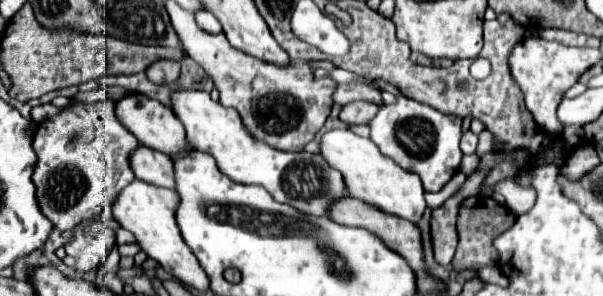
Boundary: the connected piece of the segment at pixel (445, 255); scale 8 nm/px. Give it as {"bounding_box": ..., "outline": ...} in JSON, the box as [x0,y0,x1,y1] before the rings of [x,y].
{"bounding_box":[430,197,462,265],"outline":[[[450,197],[438,209],[432,209],[430,217],[430,233],[432,233],[432,249],[438,265],[448,265],[454,257],[458,245],[456,233],[456,217],[460,209],[462,197]]]}

